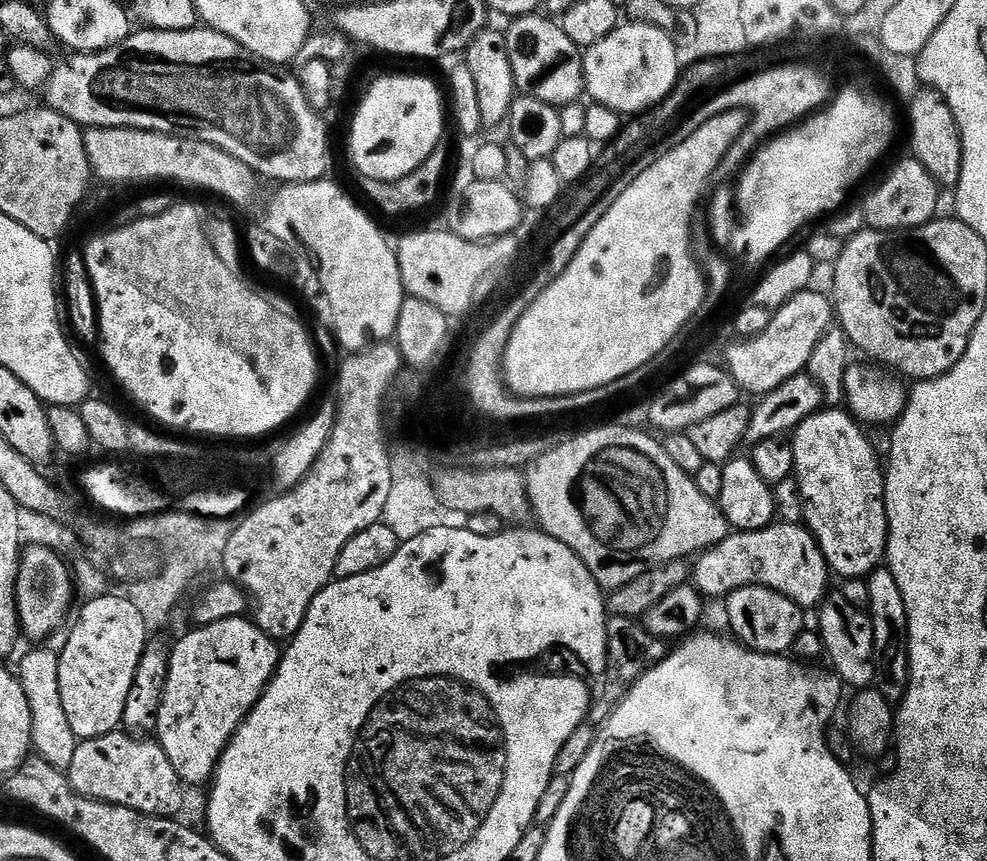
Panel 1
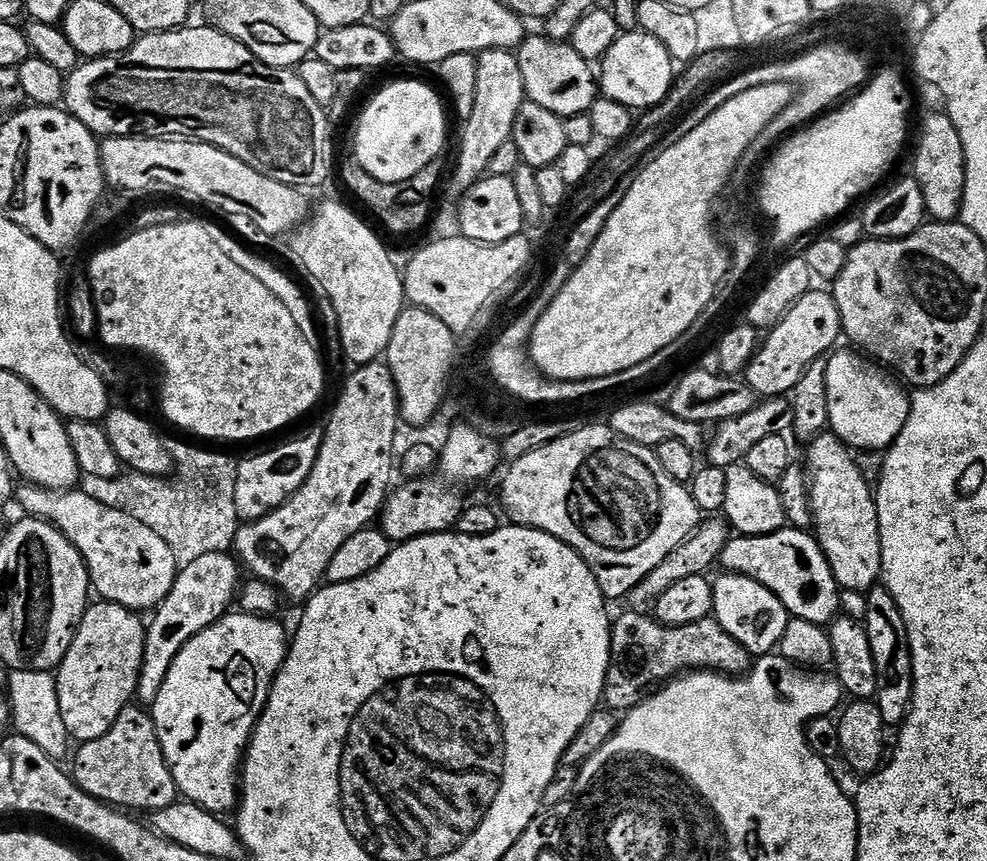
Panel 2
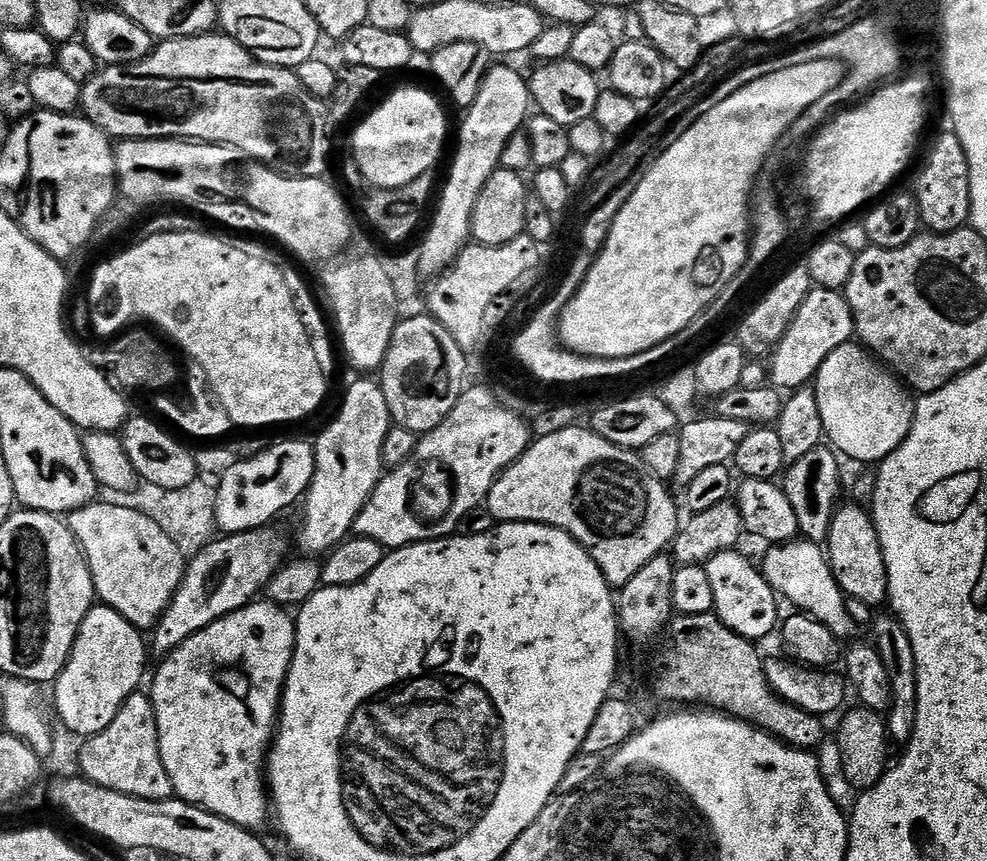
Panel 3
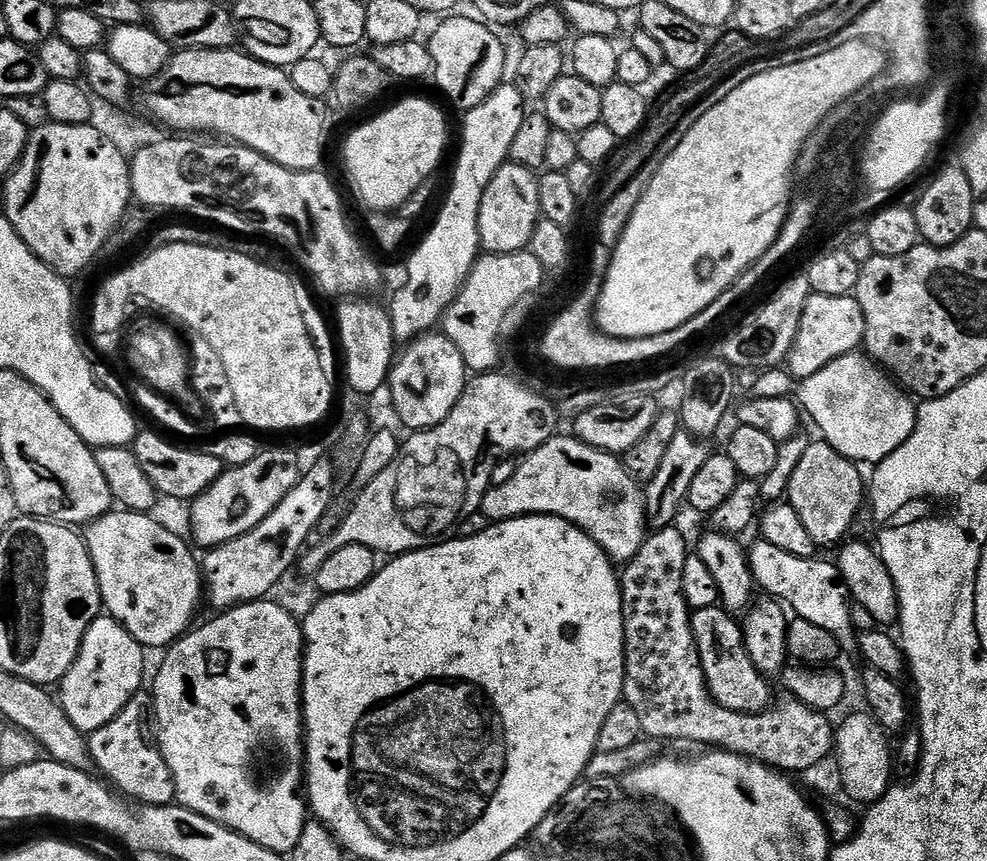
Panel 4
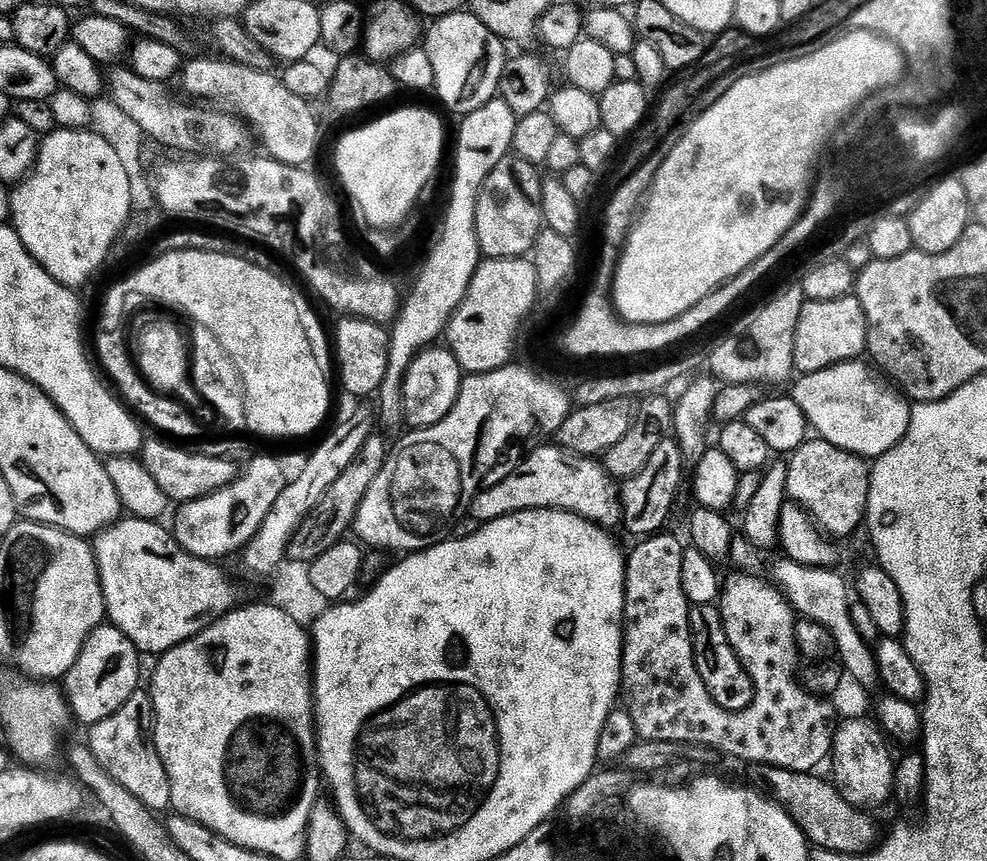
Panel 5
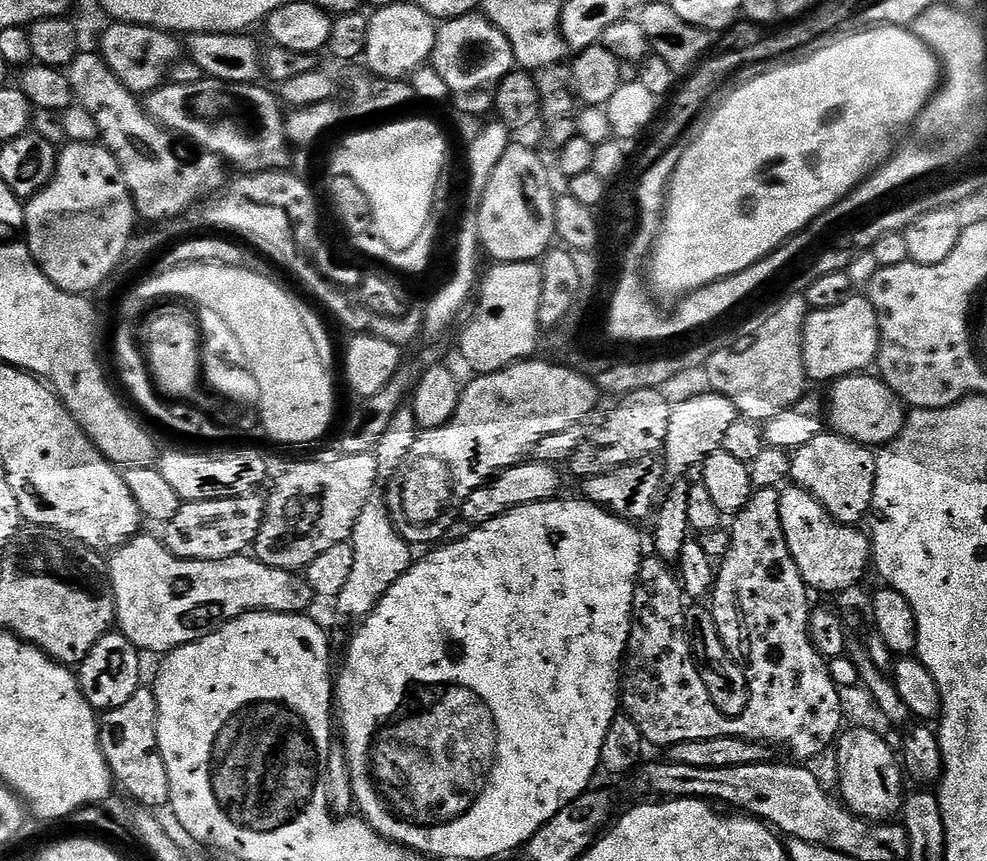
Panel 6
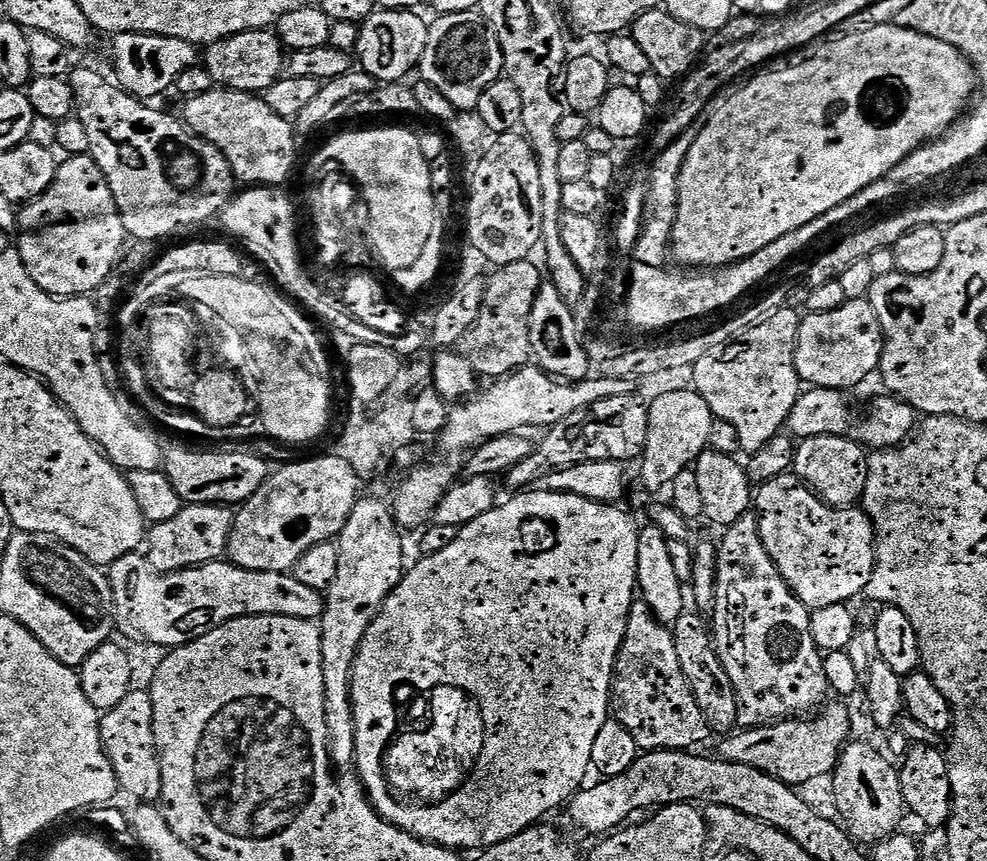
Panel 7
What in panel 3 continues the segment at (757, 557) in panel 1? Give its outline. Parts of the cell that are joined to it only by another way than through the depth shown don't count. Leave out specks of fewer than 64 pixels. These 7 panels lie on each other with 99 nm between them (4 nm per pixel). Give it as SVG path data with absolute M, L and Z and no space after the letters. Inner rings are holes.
M797 538L788 541L787 544L769 547L767 550L769 552L764 556L762 571L773 592L779 594L783 599L785 596L790 603L797 604L796 608L801 613L811 616L822 626L828 627L839 641L852 642L859 637L856 635L862 632L861 625L856 624L854 618L850 618L850 613L846 611L846 599L841 595L832 568L828 565L825 549L821 545Z

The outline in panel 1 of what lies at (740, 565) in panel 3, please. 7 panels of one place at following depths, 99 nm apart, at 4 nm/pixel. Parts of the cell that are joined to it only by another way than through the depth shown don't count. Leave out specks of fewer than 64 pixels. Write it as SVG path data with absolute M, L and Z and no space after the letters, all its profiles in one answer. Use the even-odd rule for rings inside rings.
M735 588L723 604L728 624L732 627L731 635L753 652L787 653L806 628L805 613L800 607L790 598L769 588Z

